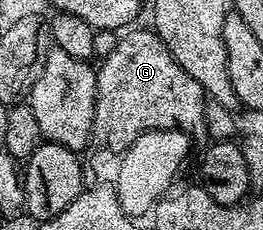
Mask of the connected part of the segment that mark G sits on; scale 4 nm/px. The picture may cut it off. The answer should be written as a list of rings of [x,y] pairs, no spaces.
[[[136,30],[125,31],[117,39],[113,52],[103,57],[96,68],[96,105],[92,123],[95,143],[108,140],[113,147],[131,147],[152,129],[163,128],[184,132],[192,142],[207,141],[208,131],[204,121],[206,97],[202,86],[198,86],[198,82],[194,82],[194,78],[190,78],[190,74],[186,74],[186,70],[182,70],[182,66],[178,66],[178,62],[174,62],[170,50],[155,31],[132,31]]]

